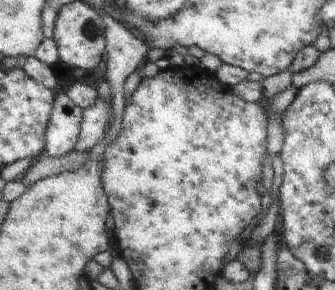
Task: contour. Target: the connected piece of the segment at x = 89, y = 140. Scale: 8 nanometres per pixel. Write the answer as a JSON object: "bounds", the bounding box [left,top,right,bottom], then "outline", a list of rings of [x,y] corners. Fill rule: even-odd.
{"bounds":[73,96,113,153],"outline":[[[100,96],[95,106],[85,110],[83,129],[73,151],[87,153],[94,146],[97,146],[97,143],[104,140],[106,130],[108,129],[108,120],[113,115],[110,103],[111,101],[104,101]]]}

